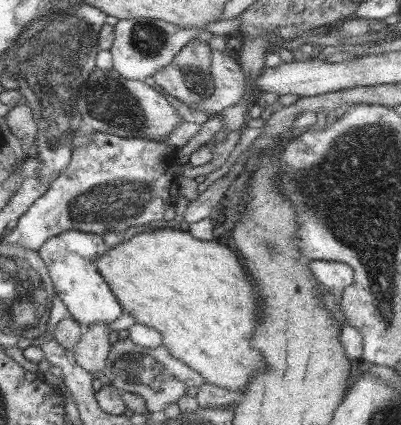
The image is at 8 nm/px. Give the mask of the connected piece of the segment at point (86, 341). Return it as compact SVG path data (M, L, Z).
M94 323L85 328L73 351L77 364L91 376L101 373L105 369L113 338L108 326L102 323Z

